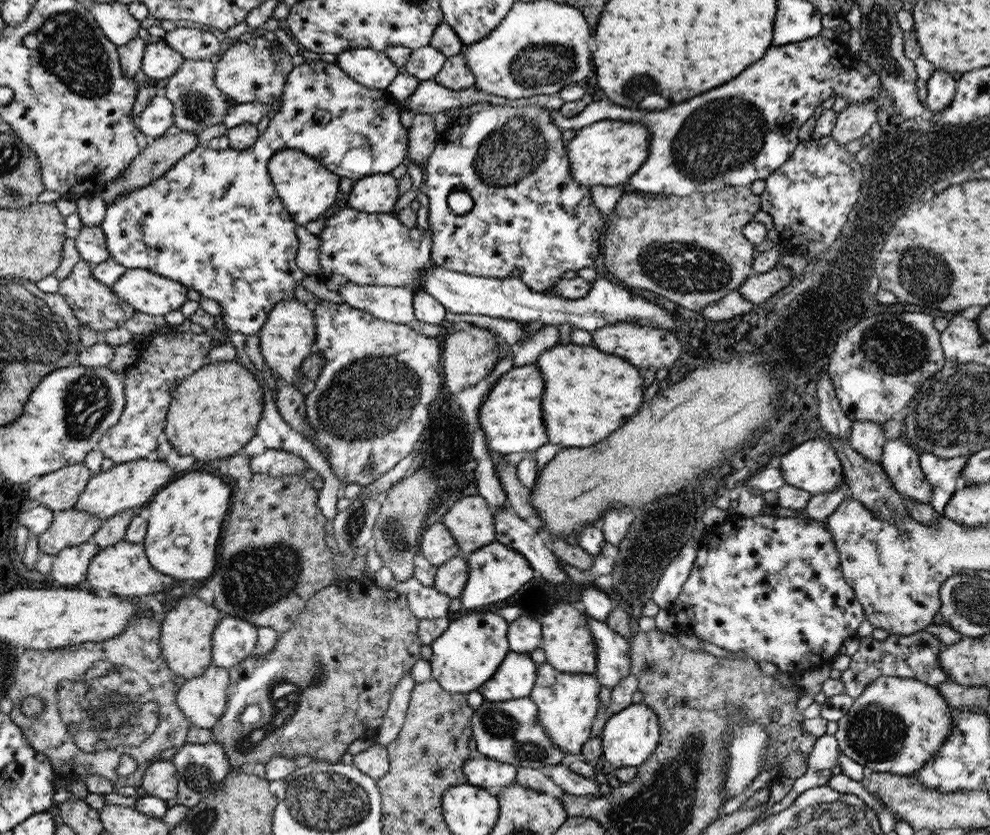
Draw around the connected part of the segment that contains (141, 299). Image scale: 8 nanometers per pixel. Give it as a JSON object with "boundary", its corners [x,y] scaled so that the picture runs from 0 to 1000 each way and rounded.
{"boundary":[[[144,321],[128,322],[112,345],[136,372],[156,377],[180,371],[190,358],[188,341]]]}

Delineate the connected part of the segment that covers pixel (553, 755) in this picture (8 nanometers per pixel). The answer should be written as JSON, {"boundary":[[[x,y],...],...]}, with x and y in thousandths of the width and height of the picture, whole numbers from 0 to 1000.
{"boundary":[[[534,835],[513,840],[491,840],[478,850],[477,877],[483,903],[498,910],[518,916],[551,922],[560,915],[568,914],[572,903],[568,902],[552,879],[543,862],[543,848]]]}

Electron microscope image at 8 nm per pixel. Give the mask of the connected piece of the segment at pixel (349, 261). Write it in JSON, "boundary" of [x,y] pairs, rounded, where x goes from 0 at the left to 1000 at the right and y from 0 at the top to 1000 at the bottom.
{"boundary":[[[351,248],[329,262],[329,273],[320,280],[325,287],[321,298],[321,335],[335,350],[351,339],[360,341],[406,343],[428,349],[424,341],[427,325],[436,313],[436,274],[412,272],[398,255],[373,256]]]}

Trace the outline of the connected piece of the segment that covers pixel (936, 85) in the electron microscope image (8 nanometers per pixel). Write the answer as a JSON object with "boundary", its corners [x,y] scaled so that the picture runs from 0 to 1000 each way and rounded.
{"boundary":[[[947,81],[941,86],[935,101],[935,126],[938,137],[941,134],[945,137],[947,132],[952,134],[956,127],[960,127],[966,113],[966,101],[967,97],[960,87]]]}

